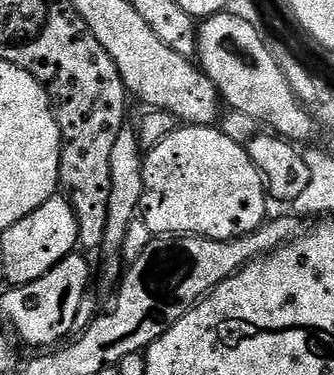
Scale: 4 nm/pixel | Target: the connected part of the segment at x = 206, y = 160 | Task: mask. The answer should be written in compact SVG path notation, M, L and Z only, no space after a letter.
M182 125L167 140L144 155L143 192L139 211L140 225L145 225L153 236L176 236L194 234L211 240L231 240L255 232L267 221L265 202L267 191L259 168L251 160L248 149L241 146L229 134L212 126Z

